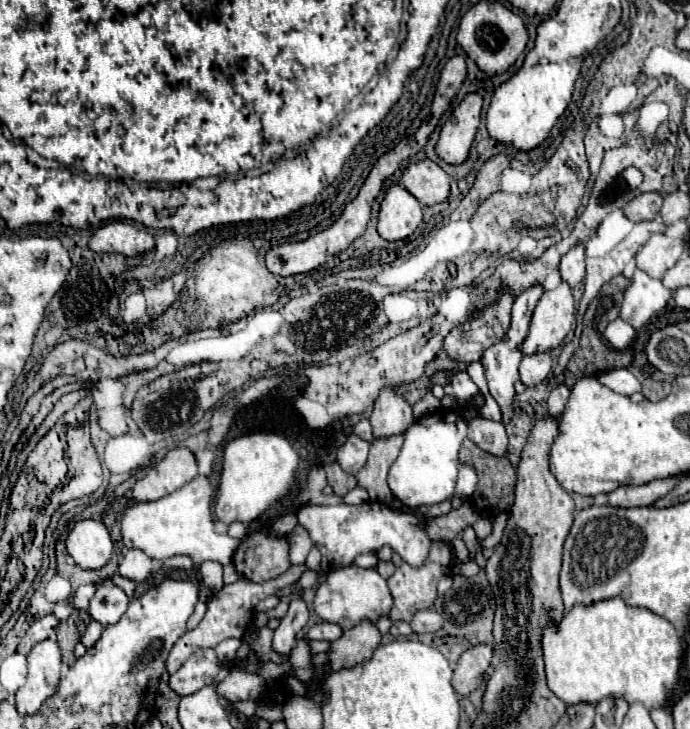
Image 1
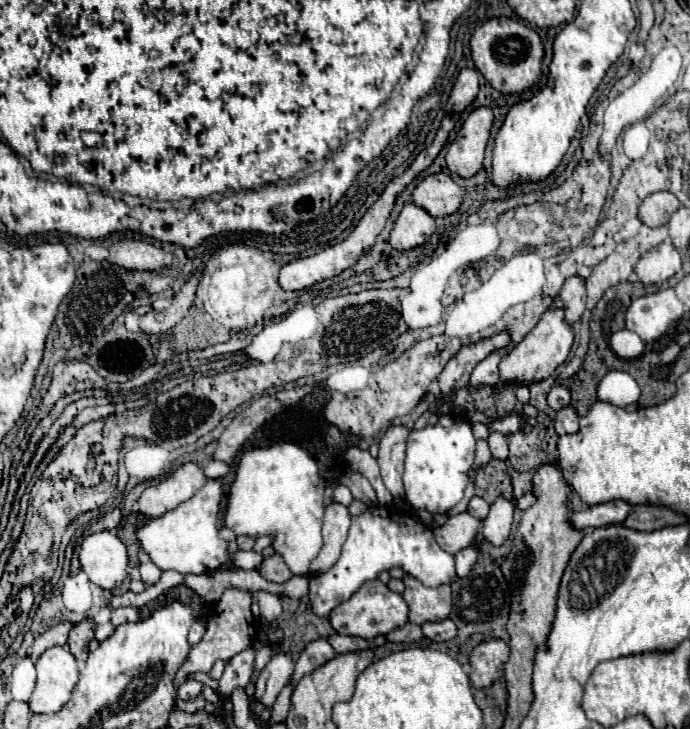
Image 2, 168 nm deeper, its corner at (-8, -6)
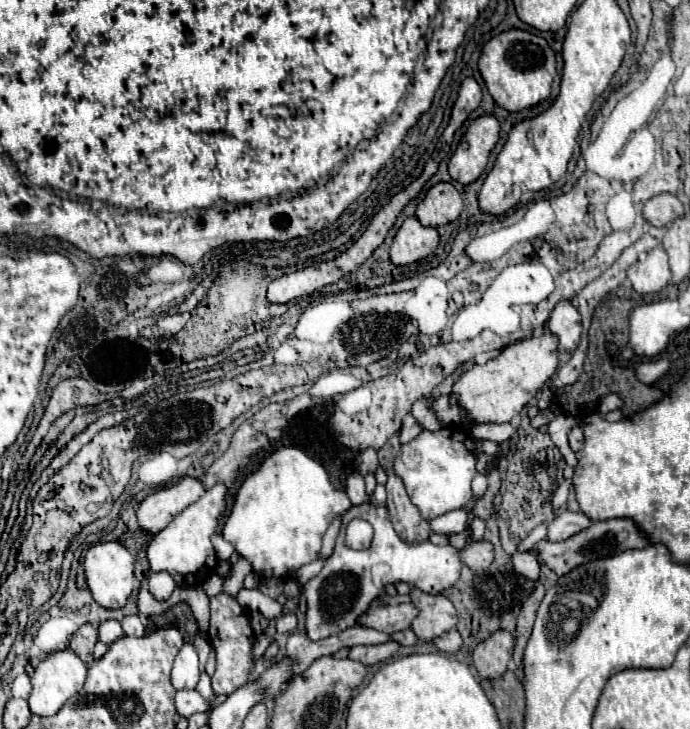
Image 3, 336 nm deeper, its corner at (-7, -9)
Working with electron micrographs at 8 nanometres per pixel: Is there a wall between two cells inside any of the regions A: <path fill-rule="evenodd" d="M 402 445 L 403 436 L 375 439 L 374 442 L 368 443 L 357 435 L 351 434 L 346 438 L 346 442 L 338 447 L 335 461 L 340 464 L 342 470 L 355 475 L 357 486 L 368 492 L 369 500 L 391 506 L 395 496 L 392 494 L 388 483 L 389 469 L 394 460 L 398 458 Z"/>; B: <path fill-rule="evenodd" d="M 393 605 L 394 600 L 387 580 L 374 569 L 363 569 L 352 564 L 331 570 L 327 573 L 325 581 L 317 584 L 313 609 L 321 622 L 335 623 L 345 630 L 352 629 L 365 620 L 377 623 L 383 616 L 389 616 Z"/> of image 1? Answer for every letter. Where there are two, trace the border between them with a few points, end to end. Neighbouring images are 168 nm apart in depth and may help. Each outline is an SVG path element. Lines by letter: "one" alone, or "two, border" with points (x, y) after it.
A: two, border (371, 443), (366, 462), (355, 475)
B: one

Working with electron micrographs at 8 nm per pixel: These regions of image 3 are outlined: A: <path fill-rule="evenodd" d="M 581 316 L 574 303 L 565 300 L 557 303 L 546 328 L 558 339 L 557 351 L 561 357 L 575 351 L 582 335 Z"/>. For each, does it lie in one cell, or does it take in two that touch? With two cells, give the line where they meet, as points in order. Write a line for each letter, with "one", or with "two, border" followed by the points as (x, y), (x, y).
A: one

